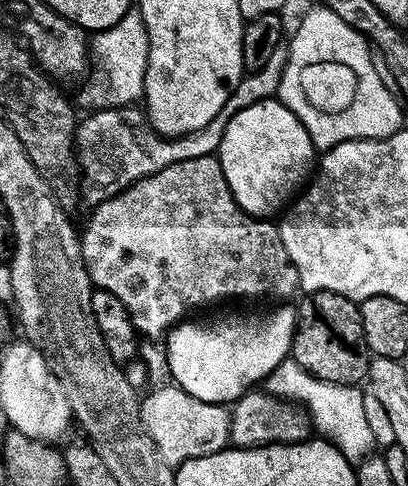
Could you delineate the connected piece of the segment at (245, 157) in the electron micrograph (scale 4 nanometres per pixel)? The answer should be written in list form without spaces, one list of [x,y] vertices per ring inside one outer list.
[[[274,98],[241,109],[241,113],[229,121],[225,137],[221,137],[217,158],[242,211],[256,217],[275,217],[308,182],[317,163],[317,149],[311,144],[305,125],[301,125],[298,117]]]

